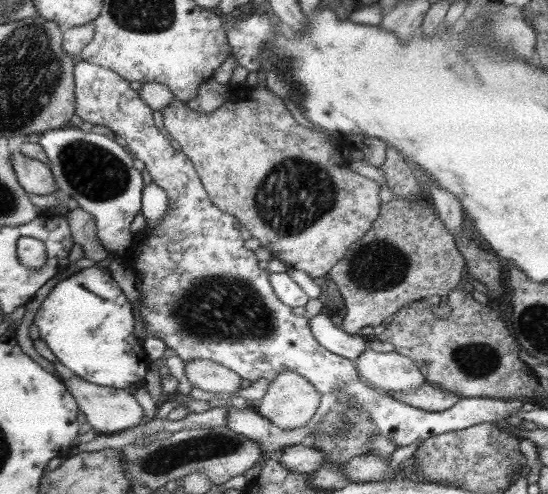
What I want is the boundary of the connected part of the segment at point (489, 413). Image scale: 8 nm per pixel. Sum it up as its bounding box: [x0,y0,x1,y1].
[74,60,529,448]

